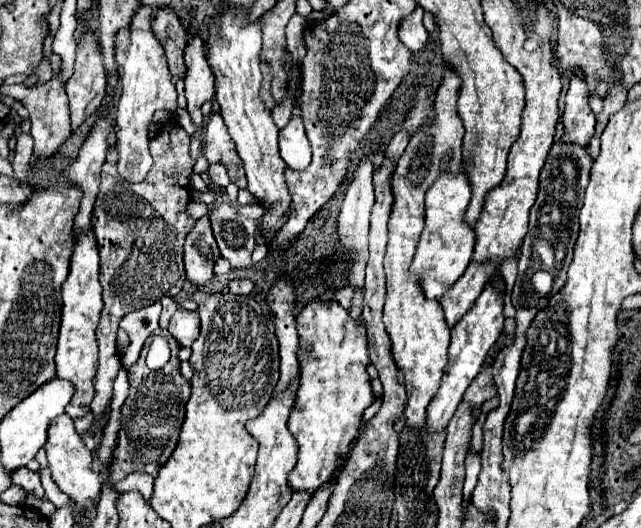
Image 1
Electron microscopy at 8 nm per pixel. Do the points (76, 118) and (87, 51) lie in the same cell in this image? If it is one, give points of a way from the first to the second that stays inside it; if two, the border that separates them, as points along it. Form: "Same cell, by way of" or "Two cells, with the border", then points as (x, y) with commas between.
Same cell, by way of (80, 89), (92, 54)

